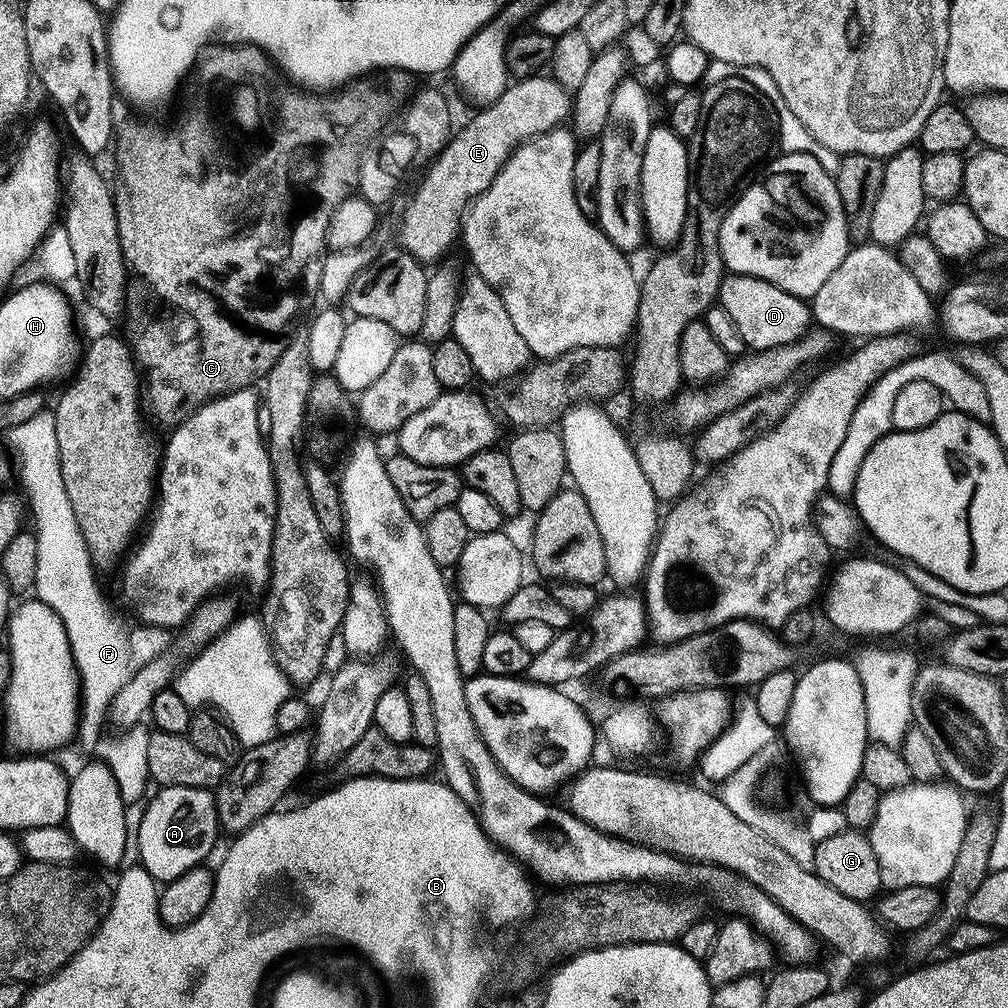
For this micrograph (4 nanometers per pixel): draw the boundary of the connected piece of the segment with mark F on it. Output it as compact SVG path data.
M45 408L24 424L10 429L8 437L10 437L11 446L18 454L19 460L18 458L16 460L18 474L19 476L21 474L20 480L26 487L30 512L36 522L35 526L32 526L32 532L38 542L38 565L33 591L38 600L46 602L62 618L63 625L66 626L67 640L70 642L72 657L75 660L76 671L80 676L81 708L76 735L71 743L57 749L54 758L65 776L72 779L93 761L102 740L102 734L99 733L103 724L105 726L107 723L107 709L114 700L114 696L132 676L136 675L143 666L148 665L155 656L167 653L166 638L170 634L165 628L141 624L128 631L123 622L116 618L106 602L96 582L95 564L90 558L89 548L82 537L77 518L74 517L70 498L67 497L66 484L62 477L55 413Z

